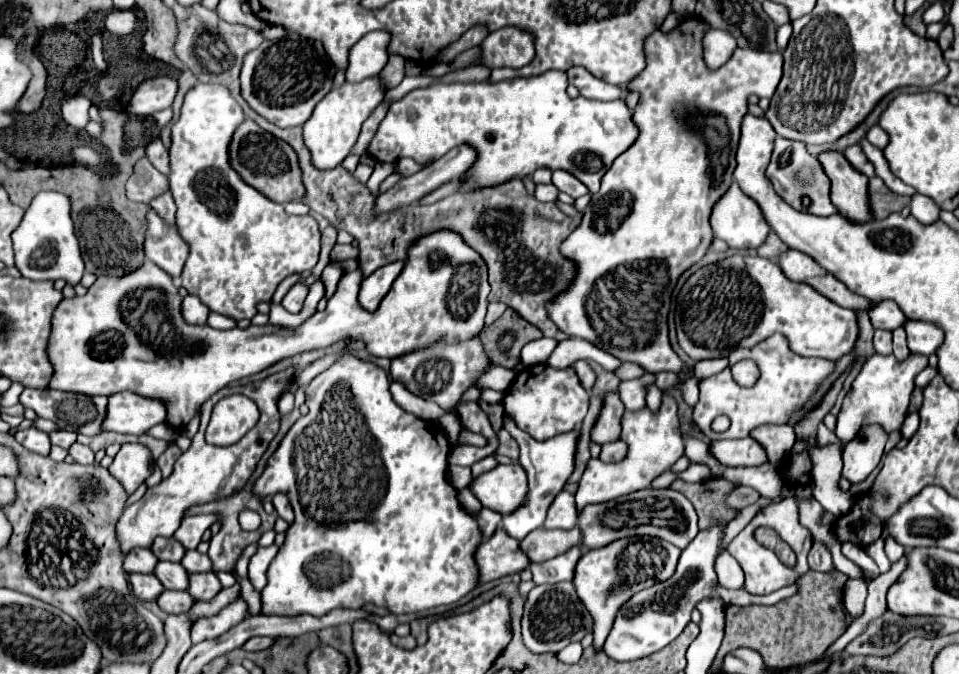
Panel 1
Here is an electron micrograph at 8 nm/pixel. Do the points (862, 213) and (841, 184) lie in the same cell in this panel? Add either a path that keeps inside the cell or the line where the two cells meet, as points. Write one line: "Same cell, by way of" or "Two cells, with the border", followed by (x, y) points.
Same cell, by way of (844, 195)

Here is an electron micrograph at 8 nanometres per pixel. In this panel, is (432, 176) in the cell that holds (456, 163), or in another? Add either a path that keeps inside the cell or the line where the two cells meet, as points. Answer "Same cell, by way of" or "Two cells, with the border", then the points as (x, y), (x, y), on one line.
Same cell, by way of (444, 173)

